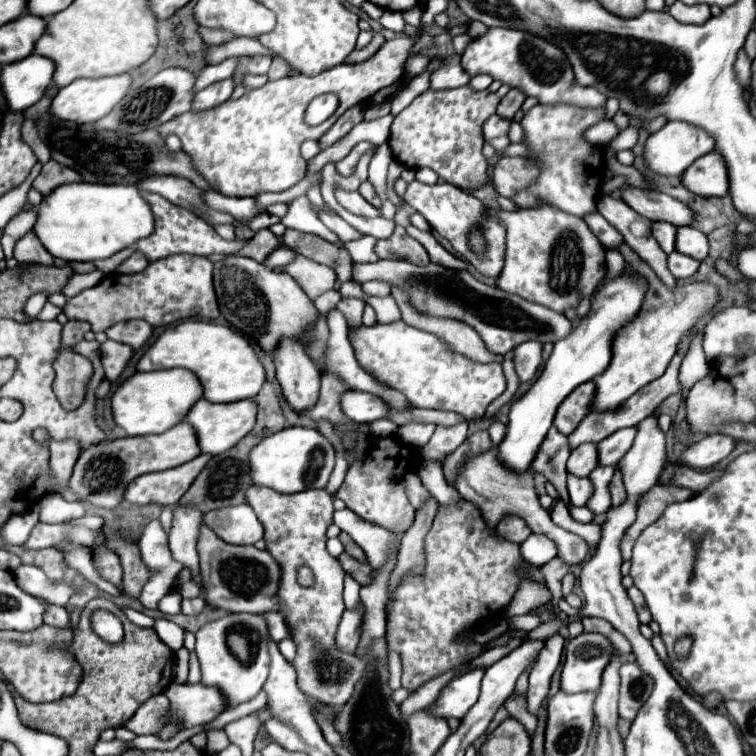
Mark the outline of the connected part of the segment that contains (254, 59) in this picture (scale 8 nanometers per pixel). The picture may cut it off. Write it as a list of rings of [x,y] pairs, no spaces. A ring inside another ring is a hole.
[[[238,56],[238,64],[232,74],[234,86],[242,86],[248,74],[266,74],[270,68],[270,62],[272,62],[270,56]]]

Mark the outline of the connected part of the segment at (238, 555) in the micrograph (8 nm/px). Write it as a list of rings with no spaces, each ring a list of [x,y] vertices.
[[[206,524],[200,526],[198,536],[198,554],[202,562],[202,598],[214,606],[230,612],[252,612],[264,614],[278,610],[278,580],[280,568],[276,560],[266,552],[254,546],[234,546],[220,540]]]

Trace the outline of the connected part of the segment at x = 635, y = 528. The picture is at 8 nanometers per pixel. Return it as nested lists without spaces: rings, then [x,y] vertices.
[[[656,484],[646,494],[642,494],[642,498],[638,498],[638,504],[636,504],[636,520],[626,530],[626,536],[622,538],[622,544],[620,544],[622,558],[630,560],[632,546],[634,546],[636,538],[640,536],[640,532],[644,528],[648,528],[650,524],[654,524],[670,504],[680,502],[680,500],[688,500],[692,496],[694,496],[694,492],[690,492],[686,488],[668,486],[668,484]]]

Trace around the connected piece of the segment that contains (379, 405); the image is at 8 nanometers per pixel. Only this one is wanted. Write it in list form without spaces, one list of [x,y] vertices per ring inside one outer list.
[[[348,390],[346,394],[342,394],[340,404],[342,404],[342,412],[358,424],[374,422],[378,418],[386,418],[386,414],[388,414],[386,402],[382,402],[374,394],[360,392],[360,390]]]

